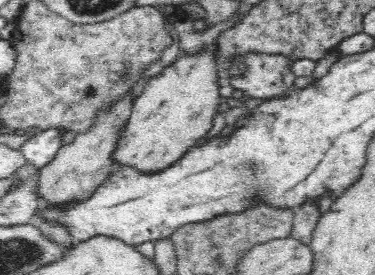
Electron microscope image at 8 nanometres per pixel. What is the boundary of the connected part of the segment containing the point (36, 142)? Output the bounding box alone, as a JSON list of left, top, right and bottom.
[18,129,63,171]

